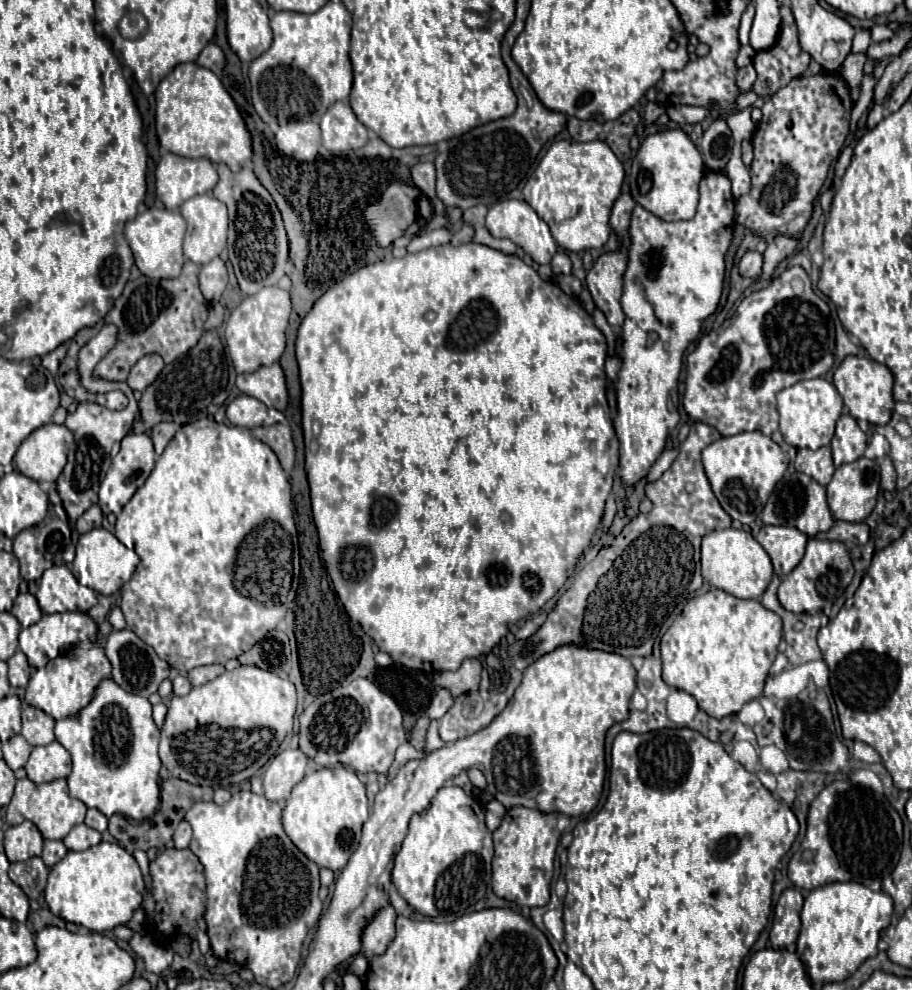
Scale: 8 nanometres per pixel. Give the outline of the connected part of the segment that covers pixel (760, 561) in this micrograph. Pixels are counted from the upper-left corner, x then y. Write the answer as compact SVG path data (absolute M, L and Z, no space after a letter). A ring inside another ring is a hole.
M734 528L714 530L702 538L702 576L736 598L758 598L770 584L772 562L752 534Z

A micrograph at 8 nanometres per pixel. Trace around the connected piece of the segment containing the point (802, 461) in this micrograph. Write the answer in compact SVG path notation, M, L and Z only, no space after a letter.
M818 448L818 450L798 450L798 456L794 460L794 468L802 474L810 474L818 484L826 486L832 480L834 464L830 448Z

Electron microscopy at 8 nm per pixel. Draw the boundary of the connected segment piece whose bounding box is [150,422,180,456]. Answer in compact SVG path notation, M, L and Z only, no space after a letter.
M160 422L160 424L156 424L154 428L152 428L152 434L150 434L150 438L152 438L152 442L154 442L154 450L156 450L156 456L160 456L162 454L162 450L164 450L164 446L172 440L172 436L178 432L178 424L174 424L174 422Z

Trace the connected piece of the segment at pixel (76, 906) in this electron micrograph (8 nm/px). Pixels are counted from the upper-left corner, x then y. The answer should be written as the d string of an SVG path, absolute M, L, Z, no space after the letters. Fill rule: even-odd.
M102 842L84 852L68 852L64 860L52 866L44 890L46 904L54 916L94 932L110 932L126 924L140 908L146 886L132 854L112 842Z

